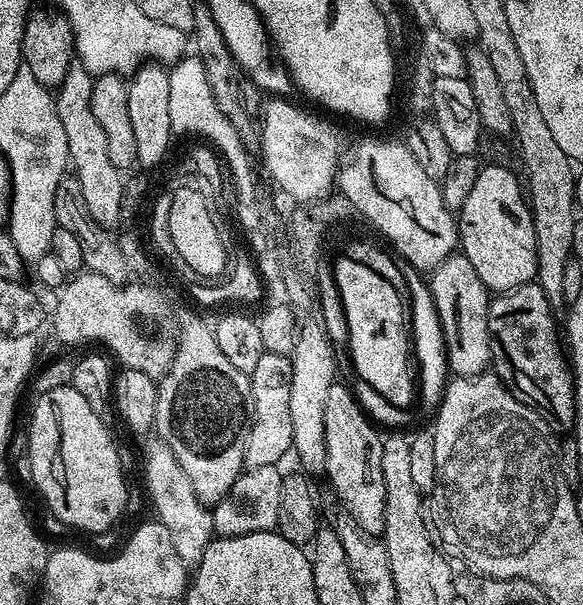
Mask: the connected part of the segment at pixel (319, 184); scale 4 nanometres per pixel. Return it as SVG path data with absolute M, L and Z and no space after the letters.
M271 97L265 103L260 117L260 155L270 178L294 202L305 204L318 202L331 196L336 186L338 167L340 165L340 150L338 154L338 142L330 135L330 126L321 122L314 114L293 106L292 101L285 97Z

